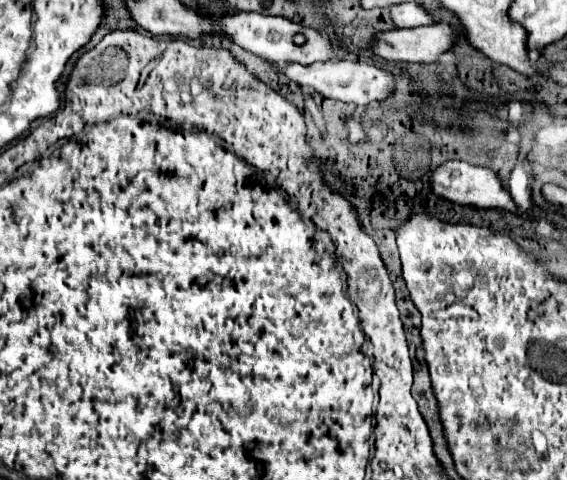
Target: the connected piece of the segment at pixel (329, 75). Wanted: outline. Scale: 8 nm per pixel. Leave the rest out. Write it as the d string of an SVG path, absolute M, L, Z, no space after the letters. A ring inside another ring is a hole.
M328 61L328 63L312 63L312 65L300 65L300 63L288 63L282 69L282 75L286 75L290 81L298 83L304 89L314 89L322 93L328 99L352 103L356 107L366 107L374 101L384 101L388 95L394 93L394 75L378 67L374 63L362 63L362 61Z

